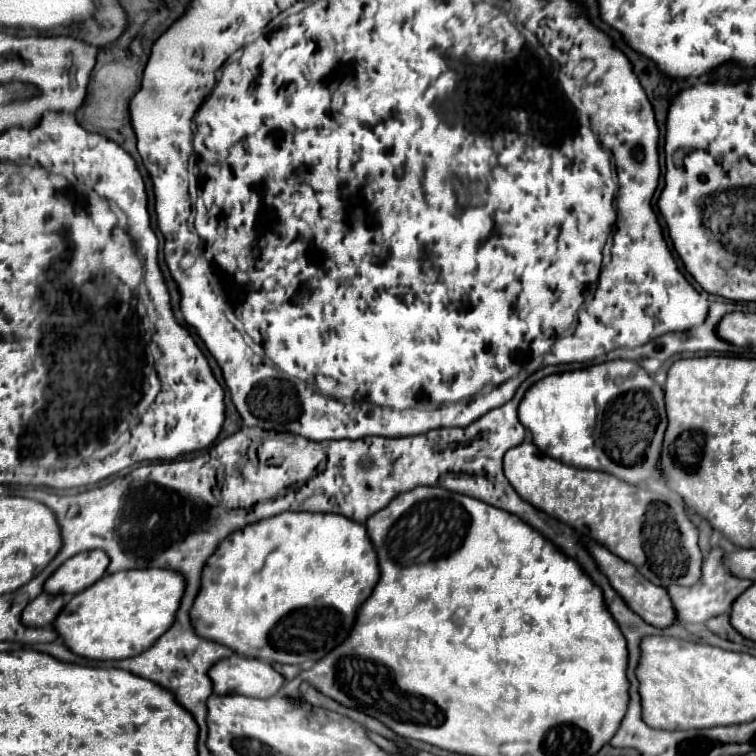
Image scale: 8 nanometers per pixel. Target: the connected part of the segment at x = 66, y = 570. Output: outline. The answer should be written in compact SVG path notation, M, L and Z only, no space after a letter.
M82 551L62 563L60 569L48 577L44 591L52 595L76 595L94 585L106 573L108 563L110 557L104 551Z

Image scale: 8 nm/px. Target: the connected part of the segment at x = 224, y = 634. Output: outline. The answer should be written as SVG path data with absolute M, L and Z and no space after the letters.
M280 513L270 521L260 521L242 533L234 533L210 557L206 573L202 573L202 593L198 593L194 609L190 609L190 619L202 637L210 637L210 641L218 641L240 655L266 659L268 663L302 665L320 661L350 635L356 613L374 591L378 579L376 551L362 523L342 515Z

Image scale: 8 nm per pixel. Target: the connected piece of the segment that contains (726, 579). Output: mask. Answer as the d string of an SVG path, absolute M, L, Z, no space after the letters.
M712 547L712 551L704 557L704 563L702 563L702 577L696 585L692 587L678 587L678 585L670 585L668 593L670 593L670 599L676 607L676 613L678 613L678 621L682 625L690 625L690 623L706 623L708 619L712 617L718 617L718 615L724 615L724 613L730 613L732 609L732 603L752 585L748 579L740 579L736 575L732 575L726 565L724 565L724 555L726 555L726 549L724 547Z

